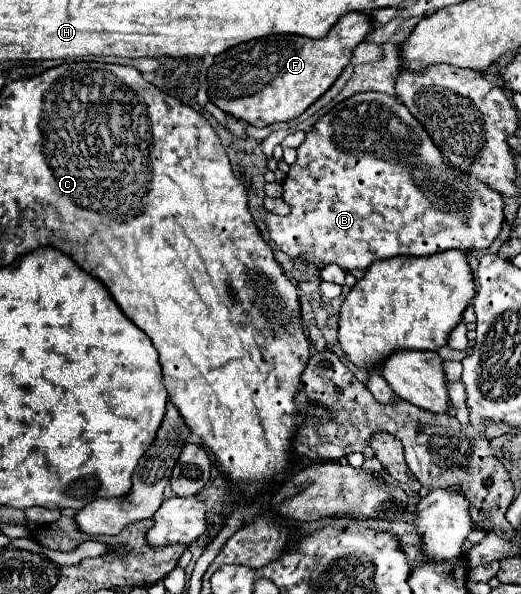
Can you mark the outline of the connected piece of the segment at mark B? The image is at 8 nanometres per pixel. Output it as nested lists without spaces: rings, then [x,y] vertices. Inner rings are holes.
[[[361,92],[355,94],[339,104],[335,104],[319,122],[313,126],[313,130],[307,132],[305,142],[297,148],[297,160],[291,164],[289,174],[283,182],[283,202],[289,204],[291,212],[287,216],[277,216],[273,212],[265,212],[265,224],[269,230],[271,240],[289,256],[289,258],[305,258],[307,264],[315,268],[325,268],[327,264],[337,264],[345,272],[351,272],[355,268],[369,268],[377,260],[393,258],[393,256],[431,256],[445,250],[485,250],[491,246],[491,242],[499,236],[503,226],[503,198],[499,192],[493,192],[491,188],[485,188],[479,180],[473,180],[465,176],[463,172],[457,172],[457,168],[449,166],[445,156],[441,156],[439,148],[431,142],[425,128],[411,116],[411,112],[397,102],[393,96],[379,94],[379,92]]]

